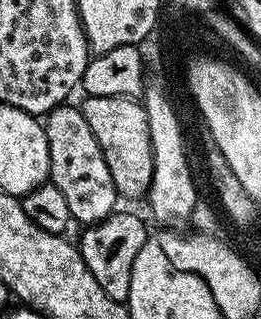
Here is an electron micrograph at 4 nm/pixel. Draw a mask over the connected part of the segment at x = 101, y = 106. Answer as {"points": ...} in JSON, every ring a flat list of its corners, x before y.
{"points":[[116,95,86,97,83,102,80,105,82,114,84,119,88,119,88,127,92,127,92,135,96,135,96,143,100,143,100,151,104,151,104,163,108,163,116,191,123,198,145,198,154,170,154,152,145,104,132,97]]}

